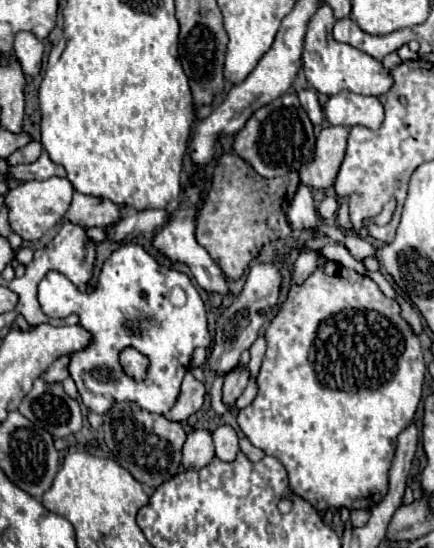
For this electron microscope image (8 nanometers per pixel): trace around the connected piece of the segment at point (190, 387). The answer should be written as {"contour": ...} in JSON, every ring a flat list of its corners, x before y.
{"contour":[[188,371,186,377,184,377,184,381,182,381,182,391,180,391,180,397,178,397,174,409,170,409,164,417,168,417,168,421,176,421,176,423,186,421,192,413,196,413,196,411,202,407,204,395,206,395,204,383,200,383,200,381]]}

